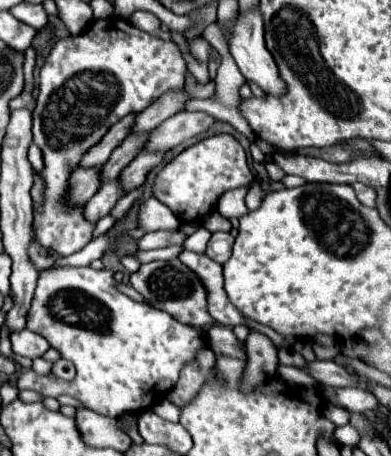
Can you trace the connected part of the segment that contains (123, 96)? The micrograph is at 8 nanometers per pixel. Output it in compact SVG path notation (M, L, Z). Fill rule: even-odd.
M117 16L95 20L85 34L67 36L53 44L39 70L39 92L33 112L33 138L43 150L45 170L41 176L47 186L43 210L35 212L33 220L39 244L69 256L91 240L95 224L81 216L81 208L71 212L63 210L69 174L115 120L145 110L145 106L167 92L183 90L185 70L187 66L177 44L153 38ZM89 82L93 82L93 86L89 86Z

